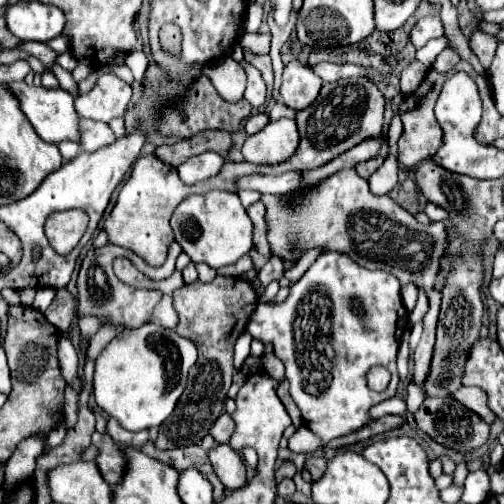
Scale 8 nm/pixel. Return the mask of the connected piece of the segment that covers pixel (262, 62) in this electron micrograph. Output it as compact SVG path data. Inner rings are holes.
M243 50L244 58L250 64L253 64L255 68L259 68L261 75L266 84L273 84L274 72L272 68L272 62L269 55L255 55L247 50Z

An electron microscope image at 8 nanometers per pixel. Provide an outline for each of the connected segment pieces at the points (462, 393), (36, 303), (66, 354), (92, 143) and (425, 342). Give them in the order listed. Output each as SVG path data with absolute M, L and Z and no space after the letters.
M462 386L453 394L455 400L459 400L463 406L479 414L487 424L491 424L497 416L493 416L493 410L488 406L488 398L485 392L478 387Z
M39 288L39 290L37 290L37 296L35 296L35 300L33 300L31 306L37 308L39 312L45 312L45 310L49 308L53 296L55 296L55 290L51 290L51 288Z
M65 336L59 338L59 362L61 362L61 370L63 370L63 376L65 376L67 384L71 384L75 390L81 390L77 350L73 348L73 344Z
M79 118L79 132L81 132L79 144L81 144L81 150L85 152L99 150L115 140L115 134L111 132L111 128L105 122L97 122L97 120Z
M341 170L301 196L281 198L263 194L261 202L267 208L267 240L275 256L281 256L287 262L295 262L305 250L323 246L325 250L349 254L359 266L365 266L369 270L391 272L397 276L401 286L415 284L417 288L425 290L429 298L429 310L423 318L421 342L413 354L413 378L417 384L423 384L429 372L435 344L435 324L441 304L441 292L435 290L435 280L449 246L445 222L419 224L413 214L403 210L389 196L371 194L367 180L357 176L355 170Z

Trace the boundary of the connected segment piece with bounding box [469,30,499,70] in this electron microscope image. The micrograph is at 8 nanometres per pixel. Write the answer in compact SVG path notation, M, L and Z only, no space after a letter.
M473 32L471 40L469 40L469 46L471 50L477 54L477 58L481 60L483 68L487 70L489 64L493 62L493 56L495 56L495 50L497 50L497 36L495 34L487 34L487 32Z

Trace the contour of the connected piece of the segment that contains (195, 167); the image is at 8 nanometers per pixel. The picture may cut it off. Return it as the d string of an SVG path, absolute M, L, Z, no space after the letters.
M203 152L199 156L189 158L185 164L181 164L177 168L177 172L179 172L179 176L181 176L181 180L185 184L197 184L201 180L207 180L207 178L215 176L221 170L223 164L225 162L223 162L221 154L217 154L217 152Z

